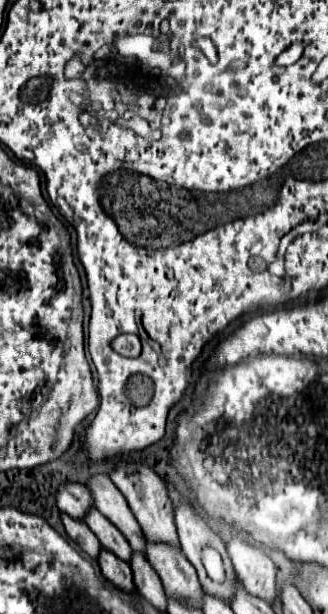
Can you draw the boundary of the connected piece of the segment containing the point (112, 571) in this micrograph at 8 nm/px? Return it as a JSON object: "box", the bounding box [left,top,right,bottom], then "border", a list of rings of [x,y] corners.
{"box":[100,550,136,592],"border":[[[102,550],[100,554],[100,570],[102,570],[102,576],[114,584],[116,588],[124,590],[124,592],[134,592],[136,586],[134,586],[134,580],[132,580],[132,570],[130,570],[130,564],[126,564],[124,560],[116,558],[112,552],[108,550]]]}

